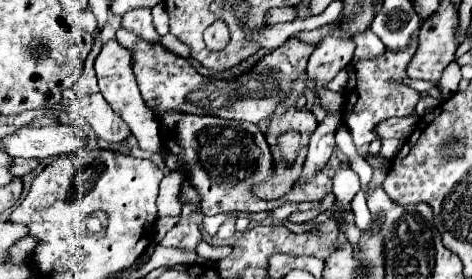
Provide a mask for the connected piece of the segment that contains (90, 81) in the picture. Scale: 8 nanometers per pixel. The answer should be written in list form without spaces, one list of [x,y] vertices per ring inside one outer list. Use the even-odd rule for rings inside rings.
[[[95,38],[95,44],[93,44],[93,50],[91,50],[91,54],[89,54],[87,62],[85,62],[83,74],[81,74],[81,78],[77,80],[77,84],[73,86],[79,98],[83,98],[83,96],[87,96],[87,94],[97,92],[97,76],[95,76],[95,70],[93,70],[93,62],[95,62],[95,58],[97,58],[99,50],[101,50],[101,42],[99,42],[99,38]]]

